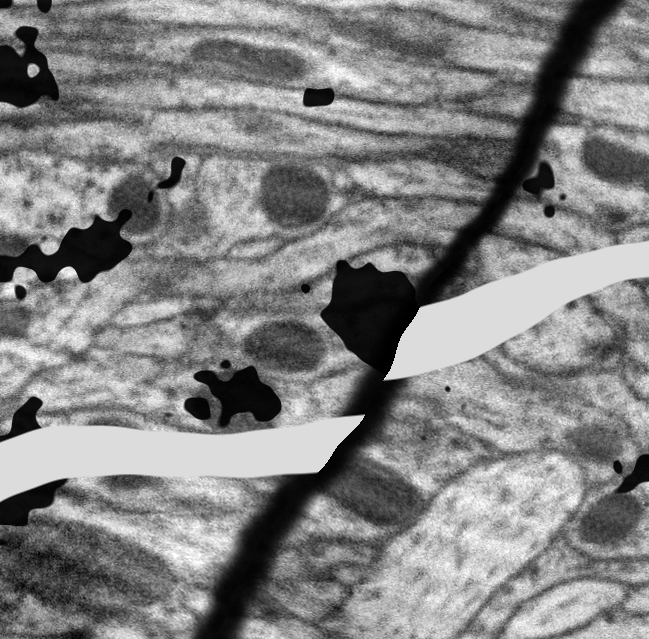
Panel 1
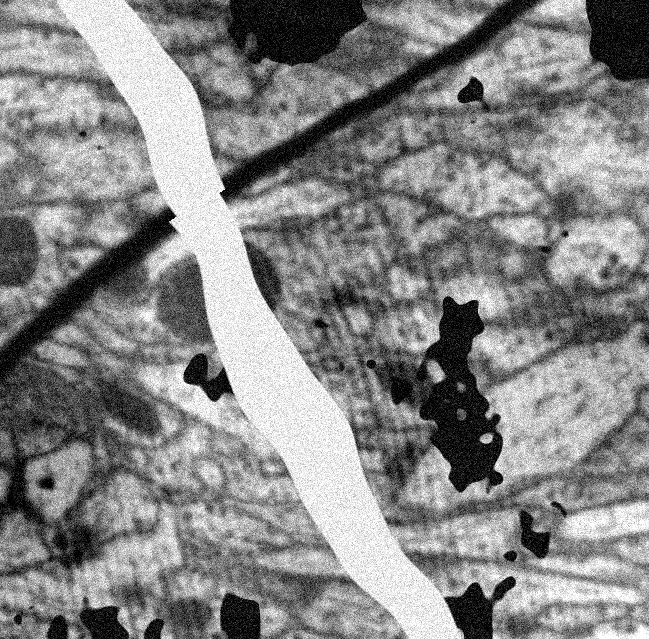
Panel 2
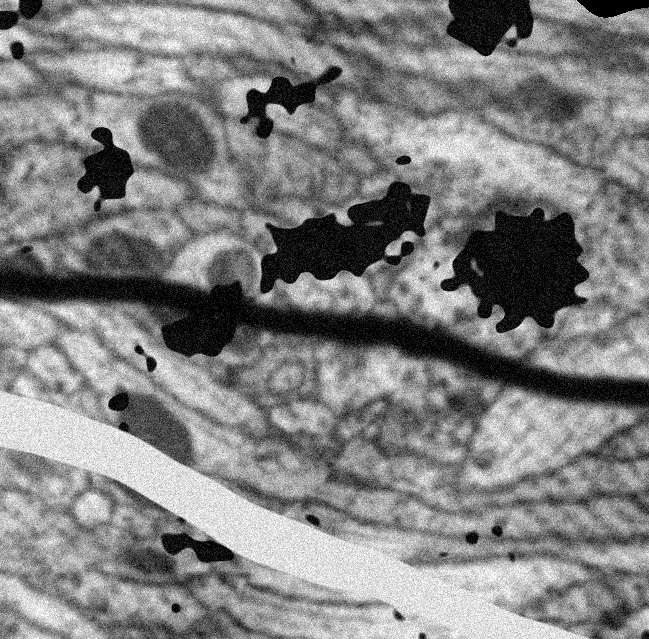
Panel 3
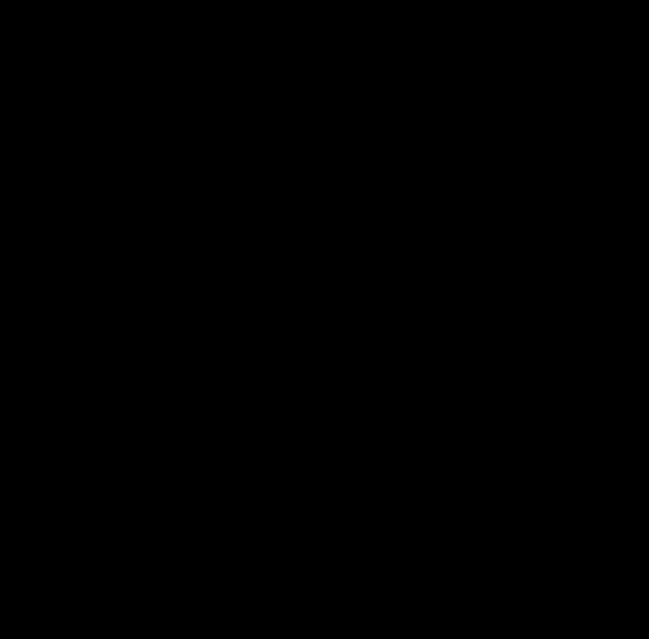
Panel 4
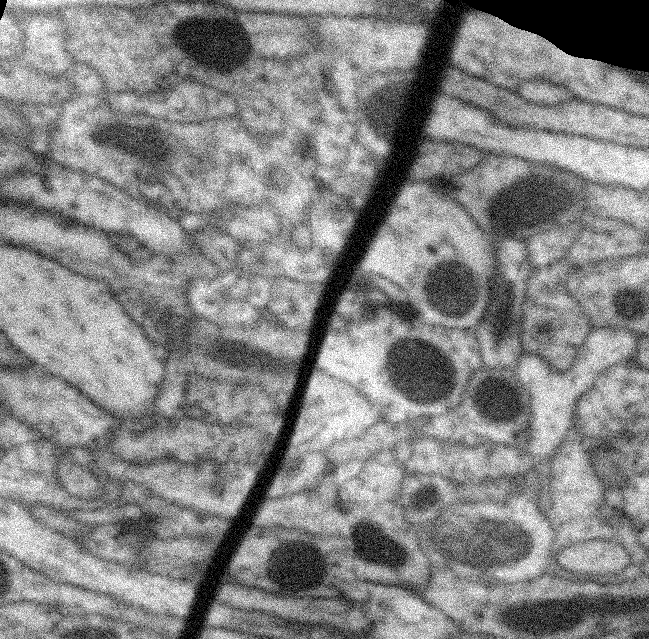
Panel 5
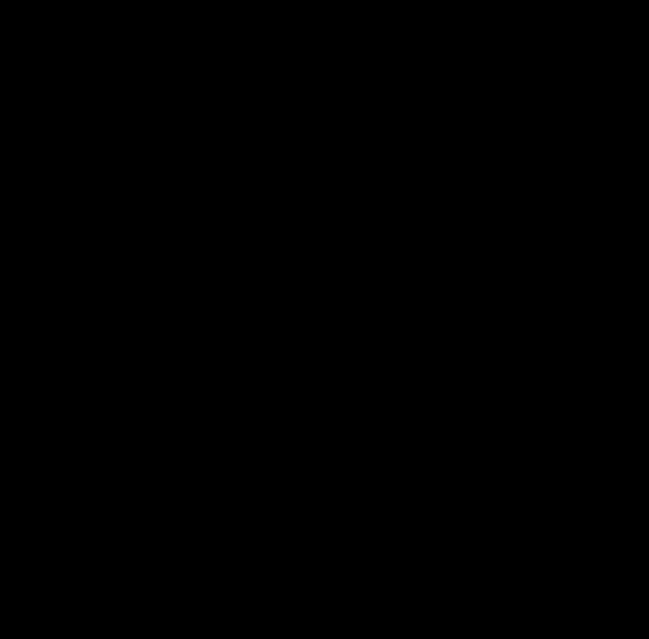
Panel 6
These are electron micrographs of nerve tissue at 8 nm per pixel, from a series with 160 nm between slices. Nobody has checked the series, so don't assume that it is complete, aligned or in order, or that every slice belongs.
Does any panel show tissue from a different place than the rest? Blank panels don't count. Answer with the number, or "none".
none

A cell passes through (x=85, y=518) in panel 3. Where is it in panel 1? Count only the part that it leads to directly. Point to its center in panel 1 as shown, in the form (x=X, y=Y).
(x=122, y=636)

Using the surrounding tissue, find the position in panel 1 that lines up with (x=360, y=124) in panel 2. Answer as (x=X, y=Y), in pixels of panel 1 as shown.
(x=323, y=223)

